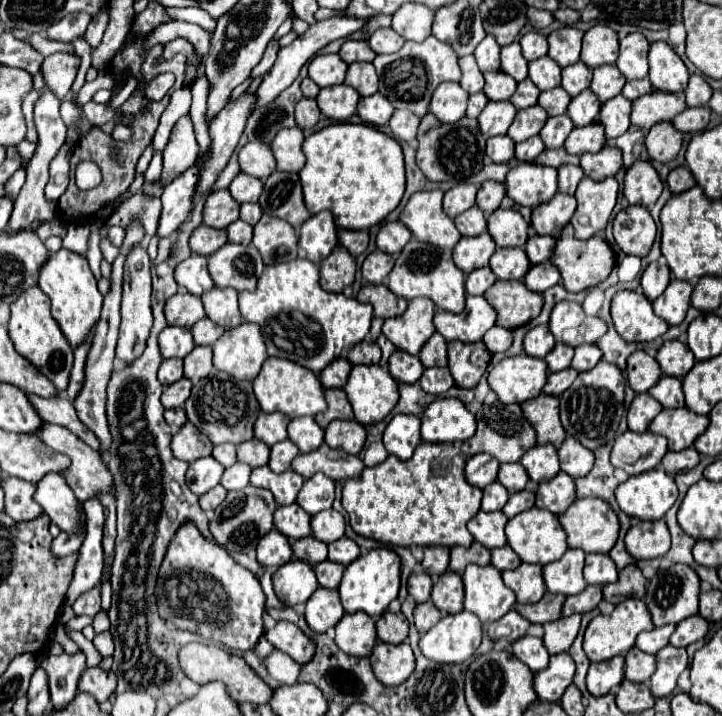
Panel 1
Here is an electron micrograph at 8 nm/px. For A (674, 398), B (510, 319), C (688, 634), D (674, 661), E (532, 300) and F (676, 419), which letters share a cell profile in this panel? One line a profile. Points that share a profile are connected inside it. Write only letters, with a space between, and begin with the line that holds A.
A
B E
C
D
F

